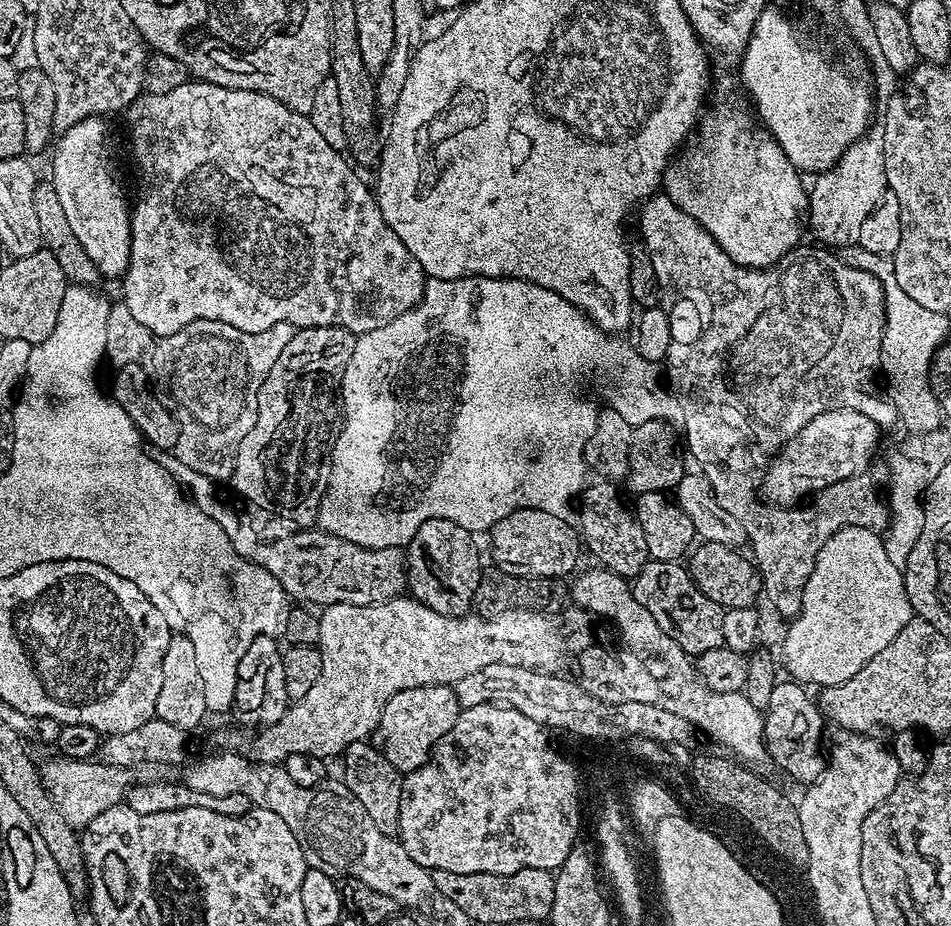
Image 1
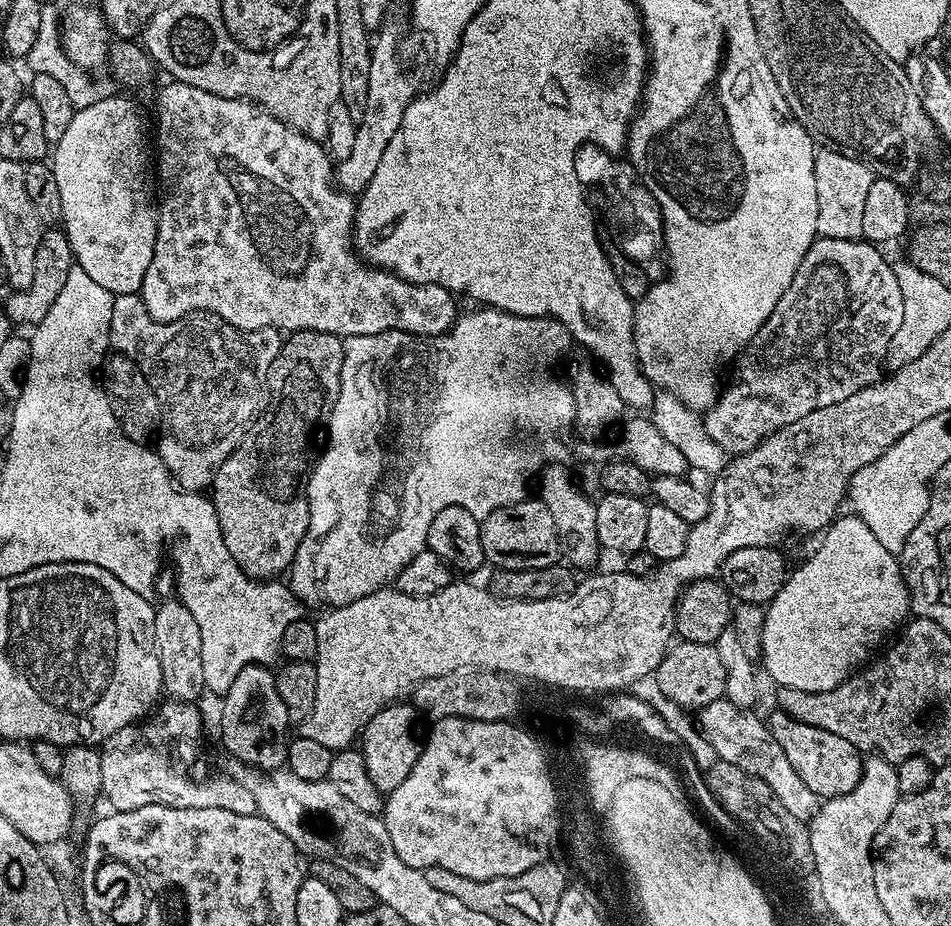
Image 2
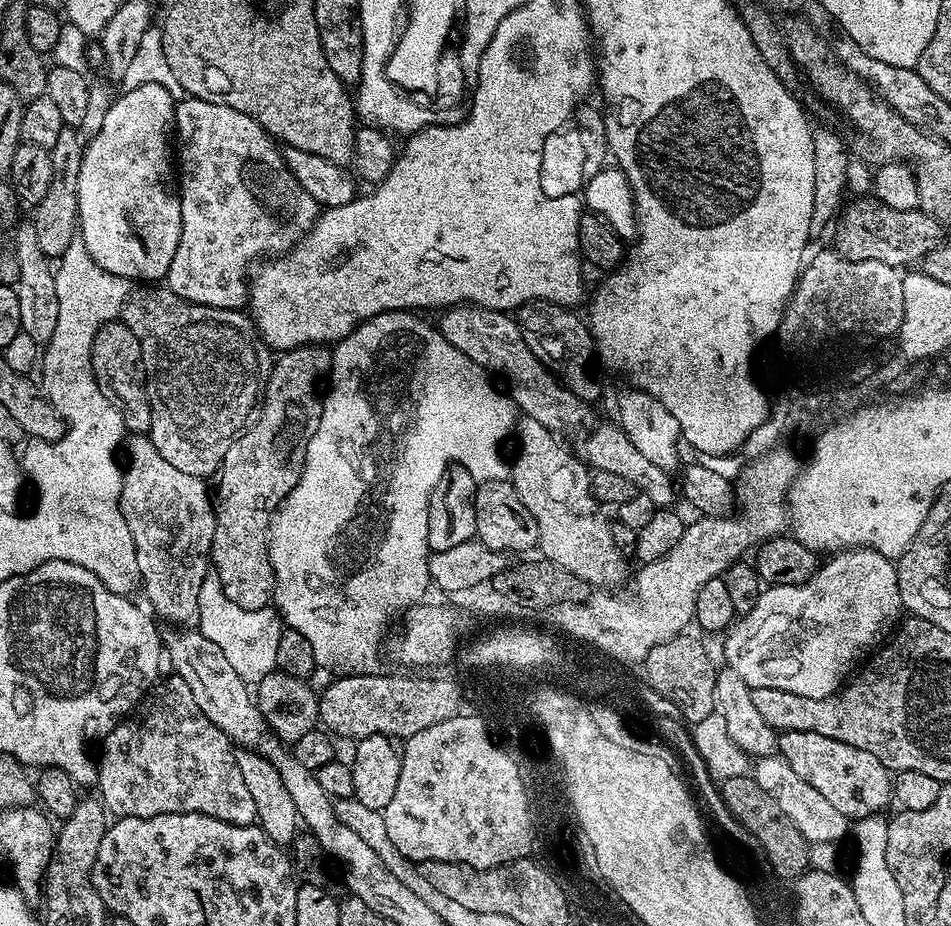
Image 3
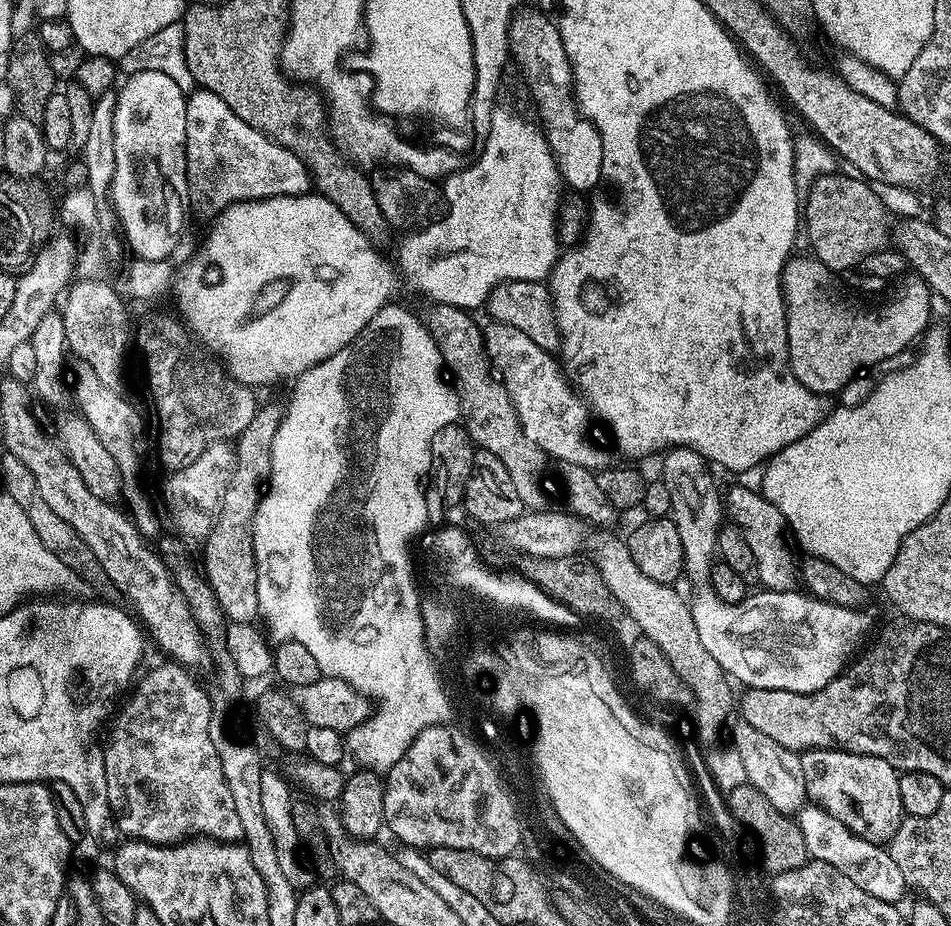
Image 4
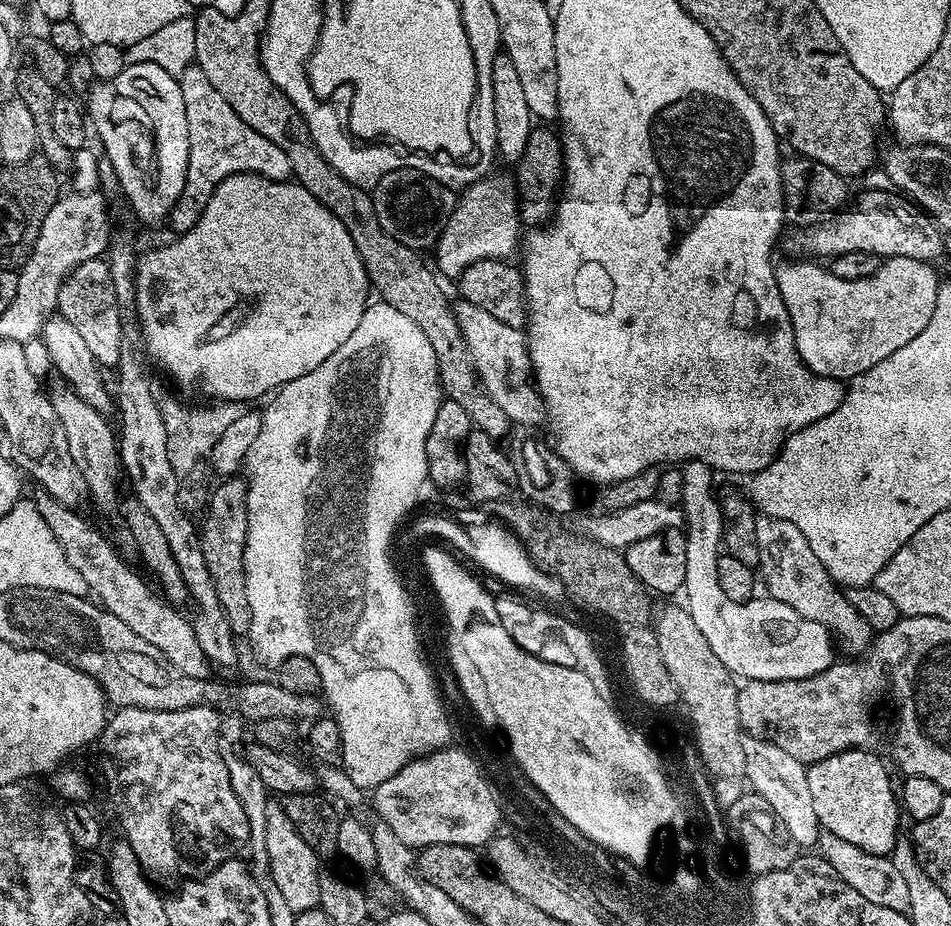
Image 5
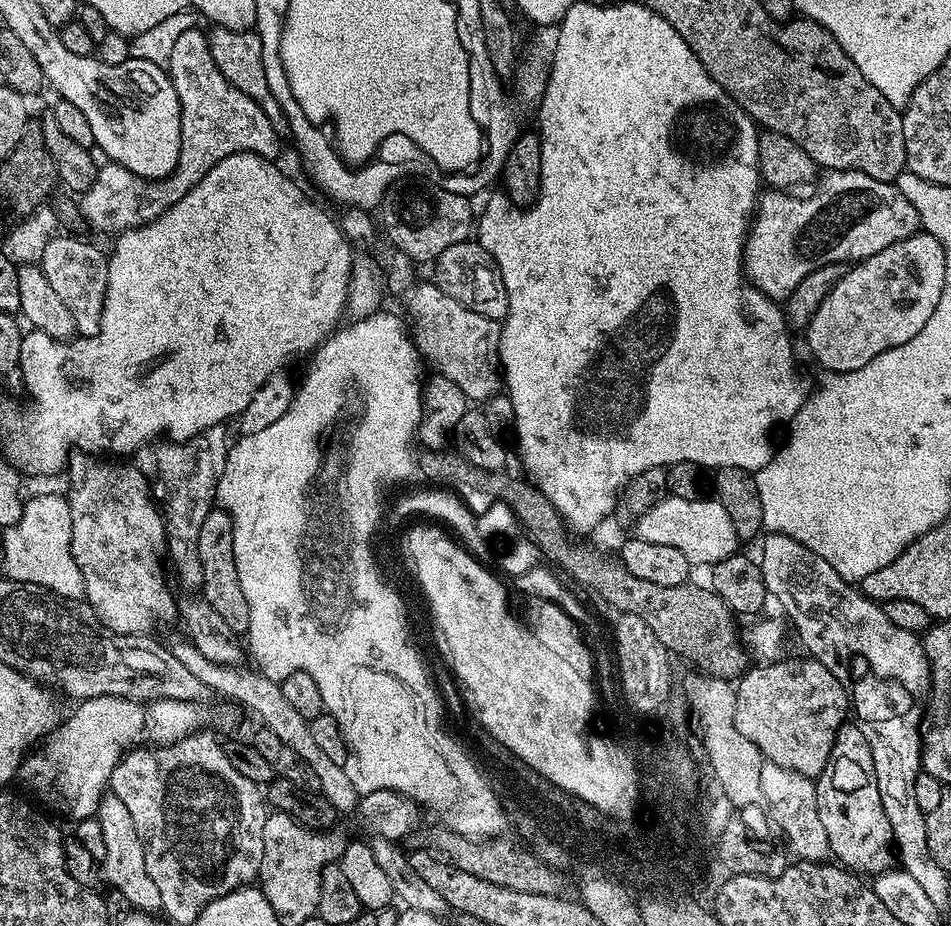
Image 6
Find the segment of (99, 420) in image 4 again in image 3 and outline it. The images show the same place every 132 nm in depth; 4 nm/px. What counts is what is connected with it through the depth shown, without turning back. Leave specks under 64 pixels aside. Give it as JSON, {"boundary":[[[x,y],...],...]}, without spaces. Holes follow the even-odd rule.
{"boundary":[[[136,434],[131,439],[122,448],[123,455],[124,452],[128,455],[128,464],[126,460],[122,468],[124,485],[120,491],[120,509],[134,538],[136,571],[142,581],[142,592],[144,588],[152,603],[151,611],[156,611],[155,615],[161,621],[173,620],[176,623],[173,625],[176,626],[195,625],[200,614],[202,582],[210,574],[209,556],[216,525],[216,509],[209,485],[208,488],[204,485],[207,484],[205,477],[182,474],[182,470],[177,470],[170,462],[166,462],[166,458],[158,454],[158,446],[154,446],[151,435]]]}

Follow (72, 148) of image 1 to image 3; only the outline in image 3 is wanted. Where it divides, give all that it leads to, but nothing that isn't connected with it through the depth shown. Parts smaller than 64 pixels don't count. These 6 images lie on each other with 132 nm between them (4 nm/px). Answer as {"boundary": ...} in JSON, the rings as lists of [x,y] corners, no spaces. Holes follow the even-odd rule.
{"boundary":[[[139,85],[137,89],[130,89],[121,95],[117,100],[115,97],[109,103],[108,112],[102,121],[102,130],[99,131],[96,138],[87,141],[82,153],[82,163],[78,170],[78,214],[80,215],[78,236],[83,240],[90,258],[94,258],[94,262],[102,270],[126,278],[130,282],[160,282],[167,277],[168,267],[174,258],[174,250],[178,250],[178,238],[182,234],[180,197],[174,187],[174,148],[170,143],[170,137],[174,132],[176,104],[174,96],[160,85]]]}

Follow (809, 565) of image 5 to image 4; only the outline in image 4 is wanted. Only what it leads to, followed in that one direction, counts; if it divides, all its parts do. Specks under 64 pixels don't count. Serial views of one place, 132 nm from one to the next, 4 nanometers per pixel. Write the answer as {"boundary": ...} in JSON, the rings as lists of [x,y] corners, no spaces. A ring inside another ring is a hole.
{"boundary":[[[736,484],[729,492],[726,492],[727,519],[734,522],[734,527],[740,531],[742,538],[746,538],[746,546],[750,546],[750,551],[754,553],[759,583],[769,592],[791,592],[798,576],[798,564],[794,556],[792,560],[793,545],[790,543],[788,523],[782,510],[778,510],[774,502],[767,500],[763,492],[755,487],[752,488],[743,488],[742,485]]]}

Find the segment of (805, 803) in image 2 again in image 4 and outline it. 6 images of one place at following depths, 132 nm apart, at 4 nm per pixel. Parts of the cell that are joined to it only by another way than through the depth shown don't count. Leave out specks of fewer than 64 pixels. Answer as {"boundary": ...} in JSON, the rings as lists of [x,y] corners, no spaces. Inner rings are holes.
{"boundary":[[[809,803],[799,811],[798,823],[802,830],[802,838],[806,838],[806,850],[811,859],[834,866],[834,870],[846,874],[846,878],[850,878],[854,886],[866,890],[866,894],[874,894],[874,898],[882,902],[896,904],[903,898],[906,885],[902,878],[902,870],[898,870],[887,847],[866,842],[866,838],[858,838],[858,834],[842,826],[842,822],[834,818],[834,814],[814,803]]]}

